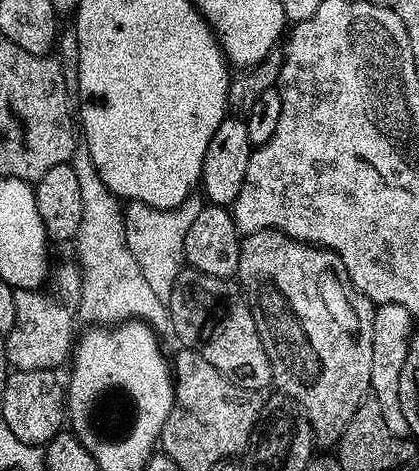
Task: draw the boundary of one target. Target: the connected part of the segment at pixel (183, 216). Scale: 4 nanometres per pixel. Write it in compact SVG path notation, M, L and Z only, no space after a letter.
M191 195L179 209L157 209L147 205L130 203L125 206L126 242L128 251L132 251L132 259L136 259L148 287L152 287L155 295L169 302L172 286L176 283L176 275L184 268L184 235L188 235L188 227L192 227L192 219L202 210L203 202Z

